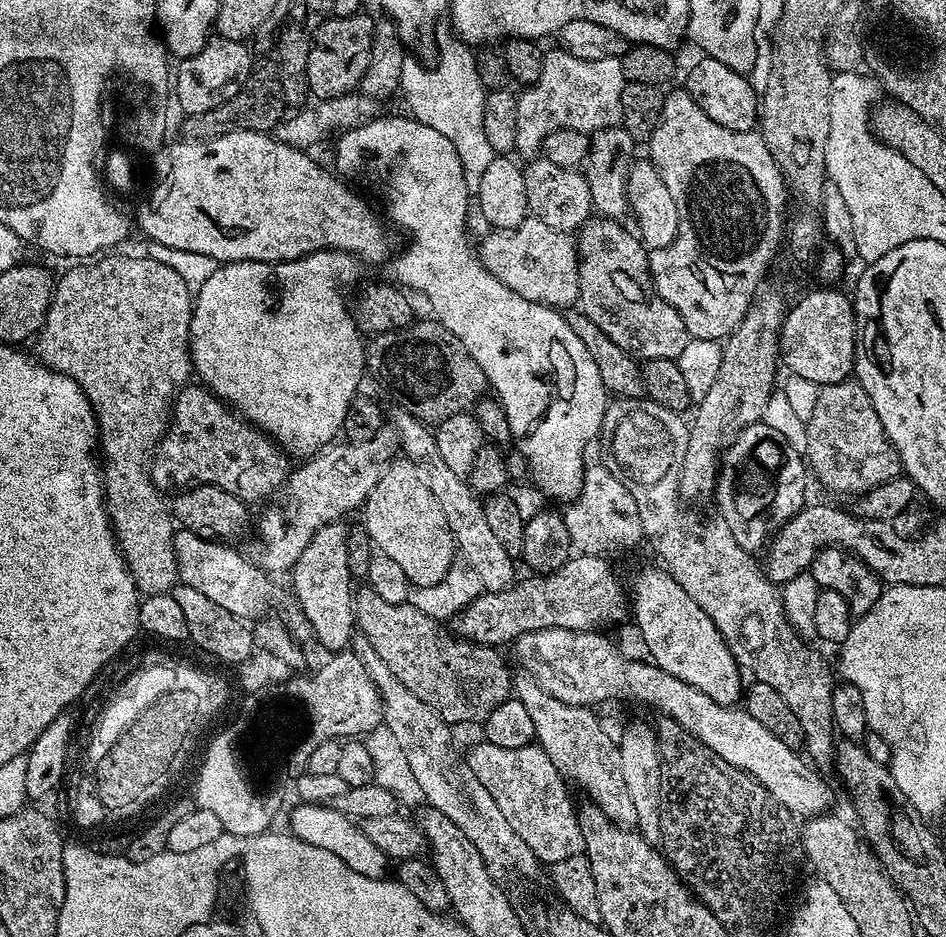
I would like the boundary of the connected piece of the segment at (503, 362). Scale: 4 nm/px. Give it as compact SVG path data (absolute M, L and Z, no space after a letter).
M385 115L369 124L339 133L335 171L344 178L364 176L366 183L384 188L384 200L392 215L391 223L405 228L412 235L412 247L400 257L395 257L396 276L401 281L396 280L405 289L424 292L432 307L431 315L446 326L446 330L466 346L474 362L482 366L491 391L500 401L506 422L510 424L511 447L524 455L537 490L552 500L571 502L582 490L586 465L584 451L595 436L597 439L601 435L610 393L602 386L602 378L598 375L598 366L594 366L594 358L590 358L590 350L582 346L582 338L574 334L567 319L557 309L530 302L522 298L522 294L514 294L510 286L494 278L494 274L482 266L473 241L472 244L468 241L470 189L464 181L458 150L454 150L450 138L438 134L438 130L430 130L430 126L412 119L411 115L403 115Z

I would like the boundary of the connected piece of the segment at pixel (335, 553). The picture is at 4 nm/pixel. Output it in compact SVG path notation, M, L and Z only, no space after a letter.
M335 522L318 529L290 571L295 607L312 628L315 643L332 648L328 650L347 649L353 643L356 628L356 615L352 609L354 577L348 565L348 528L342 525Z

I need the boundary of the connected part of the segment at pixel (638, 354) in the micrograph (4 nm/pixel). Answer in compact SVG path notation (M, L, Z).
M592 216L577 231L577 256L580 259L578 266L579 311L586 318L590 318L594 326L598 326L607 337L616 345L622 346L622 350L631 354L637 361L658 358L676 361L682 354L682 350L686 350L690 339L686 322L682 322L682 314L678 314L678 310L674 310L670 302L656 295L652 286L652 276L649 274L649 251L633 231L628 232L623 226L621 221Z

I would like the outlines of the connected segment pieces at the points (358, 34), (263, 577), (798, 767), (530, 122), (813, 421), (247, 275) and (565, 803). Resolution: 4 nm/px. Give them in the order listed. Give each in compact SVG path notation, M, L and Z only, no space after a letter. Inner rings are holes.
M364 15L332 16L313 33L305 74L308 91L316 100L338 98L359 89L362 74L366 74L366 62L370 62L370 46L377 26L375 19Z
M180 530L173 535L172 545L176 555L176 571L179 583L199 590L205 598L210 598L230 610L230 614L249 618L264 604L264 599L272 592L269 573L257 567L251 559L239 556L227 543L213 542L198 538L198 534Z
M561 628L527 632L514 641L516 660L528 671L525 673L531 680L538 686L542 686L542 690L546 690L546 694L570 706L586 708L604 701L626 702L631 696L644 704L649 704L656 714L673 719L682 730L688 731L699 742L708 746L723 761L750 774L750 778L756 779L766 790L770 790L770 794L776 801L797 818L822 816L831 809L828 807L832 804L832 792L828 789L827 782L820 777L823 775L797 749L786 746L786 742L774 738L774 734L770 734L766 726L760 725L755 718L750 718L750 714L743 707L714 702L712 698L706 698L702 690L690 686L690 682L682 682L682 678L674 678L674 674L666 674L666 670L662 670L658 665L651 662L639 664L638 661L623 656L604 635L605 633L600 630L575 632Z
M563 50L545 51L541 62L541 73L538 80L525 87L518 99L518 138L516 152L532 158L543 149L544 136L559 128L569 128L587 134L593 134L603 128L615 128L622 118L622 90L625 86L624 71L617 58L598 58L583 60L574 58L574 54Z
M855 378L820 385L814 414L804 425L802 452L811 475L813 472L832 492L869 492L902 472L898 450L888 441L870 394Z
M331 250L312 252L301 260L284 260L281 264L263 264L257 260L233 260L221 263L214 270L214 274L207 279L200 292L195 293L190 334L188 335L188 350L192 354L195 375L197 377L200 375L199 383L221 400L234 406L235 411L249 424L256 425L261 432L271 436L285 453L293 457L294 455L300 456L299 458L313 457L321 449L331 445L344 427L346 410L350 402L361 391L360 379L366 376L366 344L362 339L361 331L356 326L356 317L350 311L350 304L348 306L343 294L340 293L340 284L350 284L359 278L359 266L361 267L357 257L346 252Z
M535 742L518 746L518 750L502 750L502 746L479 743L468 752L468 768L473 778L498 802L498 810L502 810L506 822L510 822L514 834L534 850L541 865L551 866L581 855L585 846L582 826L578 826L576 817L577 805L572 804L569 785L554 762L550 762L550 754Z

